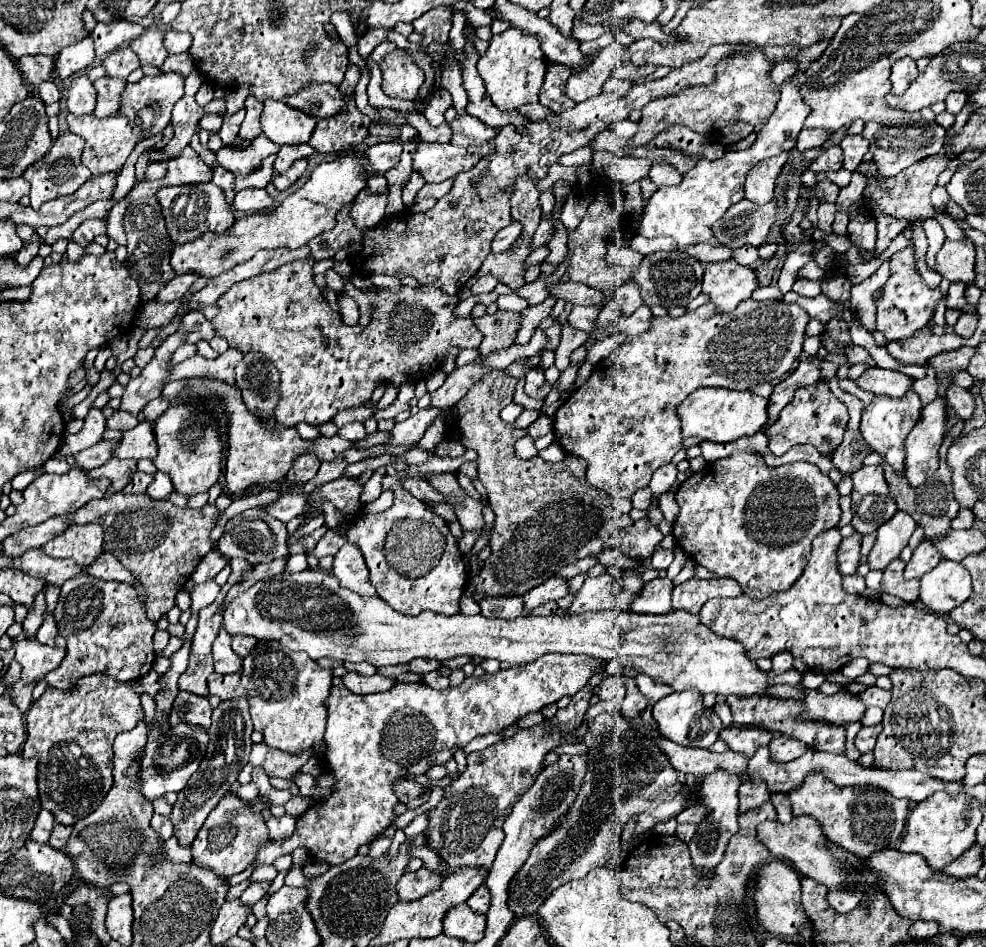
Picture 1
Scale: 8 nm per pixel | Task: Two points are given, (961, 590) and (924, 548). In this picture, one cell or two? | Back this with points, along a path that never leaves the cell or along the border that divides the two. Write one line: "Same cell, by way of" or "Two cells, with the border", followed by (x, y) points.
Two cells, with the border (919, 579), (921, 579), (925, 574), (931, 572), (931, 570), (933, 570), (935, 566), (938, 566), (939, 562), (941, 562), (941, 560), (944, 559)

